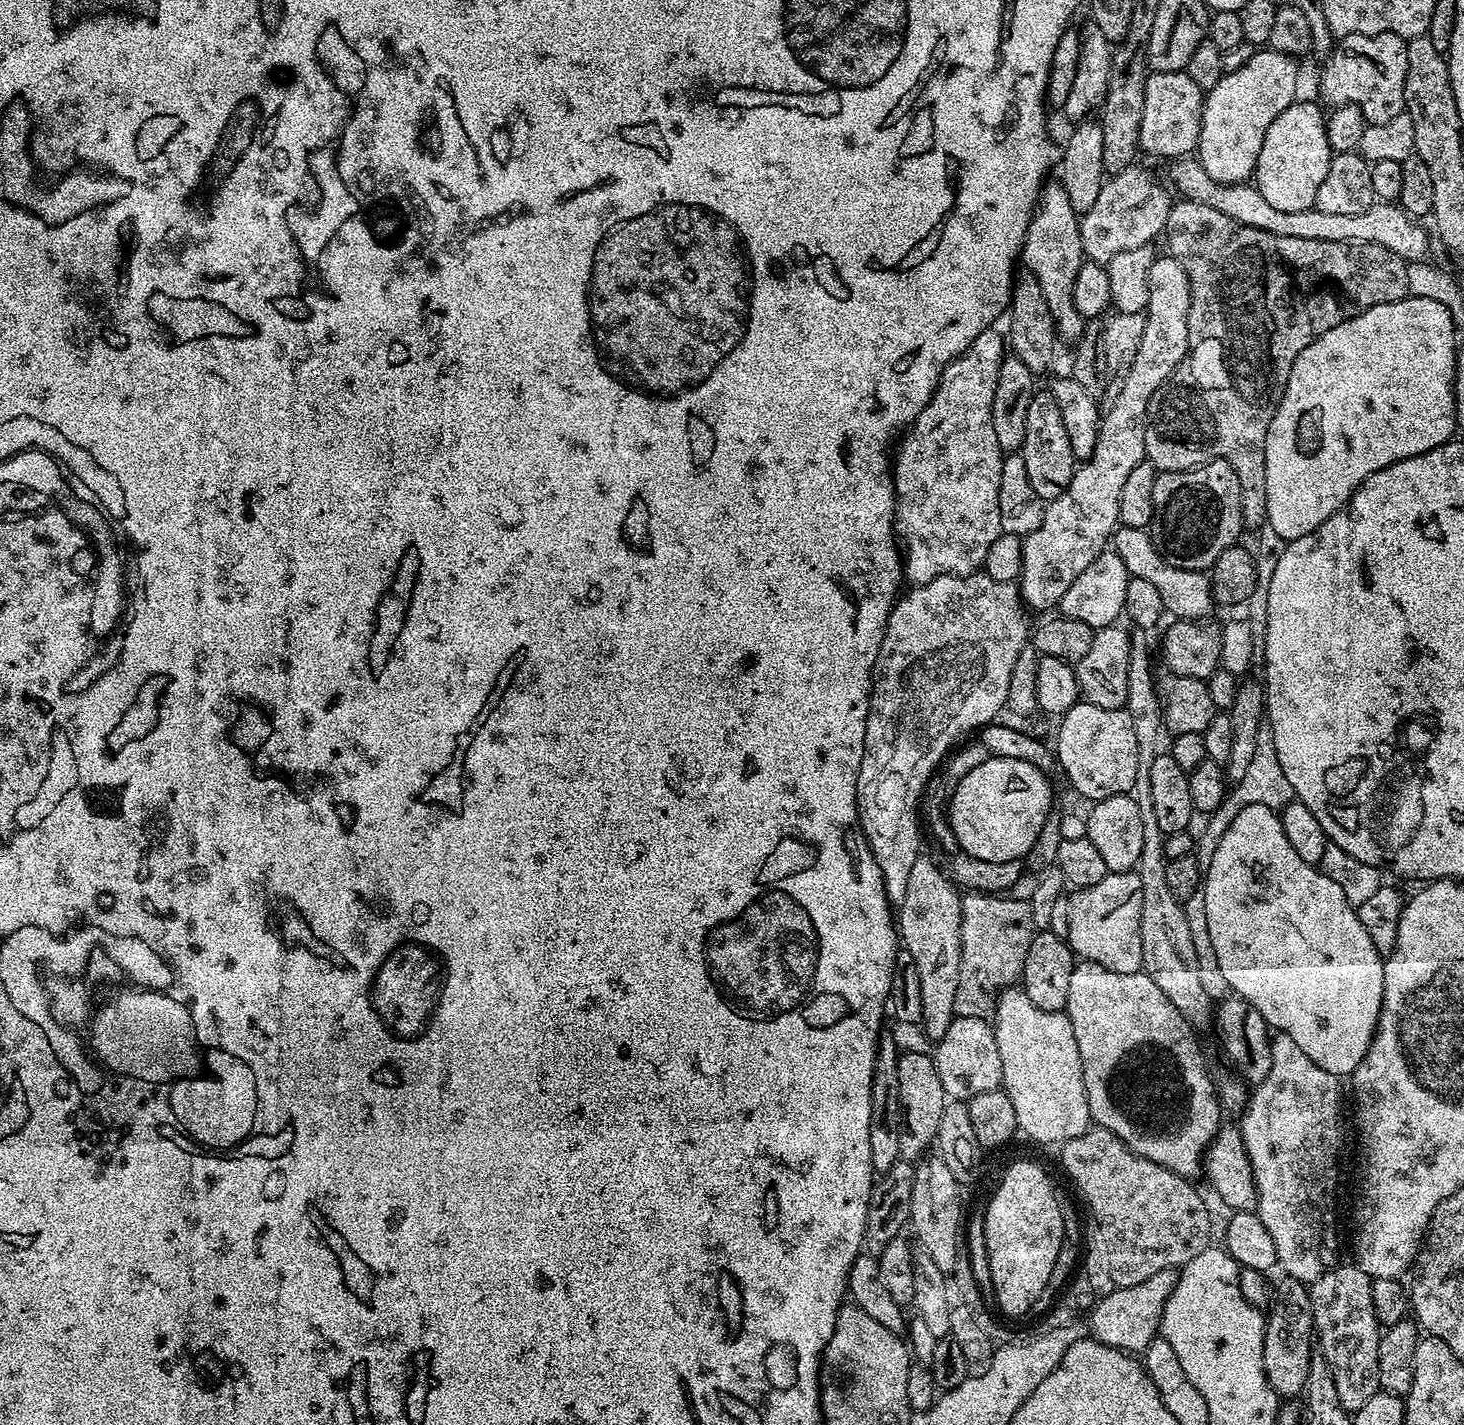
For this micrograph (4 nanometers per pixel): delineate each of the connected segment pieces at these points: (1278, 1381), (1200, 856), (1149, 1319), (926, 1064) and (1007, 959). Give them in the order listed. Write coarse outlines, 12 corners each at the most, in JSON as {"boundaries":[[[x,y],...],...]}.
{"boundaries":[[[1284,1276],[1266,1309],[1262,1362],[1277,1397],[1310,1374],[1309,1285]],[[1259,728],[1257,749],[1206,826],[1194,855],[1207,872],[1238,810],[1262,805],[1279,812],[1295,801],[1274,748]],[[1171,1268],[1113,1287],[1090,1309],[1091,1335],[1143,1354],[1178,1287]],[[900,1052],[898,1150],[935,1145],[946,1103],[929,1053]],[[961,895],[953,1010],[988,1020],[1023,977],[1032,905]]]}

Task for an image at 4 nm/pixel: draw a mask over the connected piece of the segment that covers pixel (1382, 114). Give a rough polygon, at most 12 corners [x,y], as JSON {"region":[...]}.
{"region":[[1393,32],[1339,37],[1319,99],[1369,124],[1405,112],[1407,49]]}

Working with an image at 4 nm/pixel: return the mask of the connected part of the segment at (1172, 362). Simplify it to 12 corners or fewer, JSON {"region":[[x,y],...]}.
{"region":[[1167,254],[1094,454],[1023,537],[1018,587],[1052,608],[1109,547],[1146,459],[1150,398],[1188,353],[1190,282]]}

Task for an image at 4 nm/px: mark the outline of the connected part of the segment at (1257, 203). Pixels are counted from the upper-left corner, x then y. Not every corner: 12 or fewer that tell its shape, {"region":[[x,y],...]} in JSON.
{"region":[[1180,158],[1171,187],[1234,222],[1292,238],[1377,244],[1420,262],[1428,236],[1392,202],[1366,214],[1283,212],[1251,183]]}

